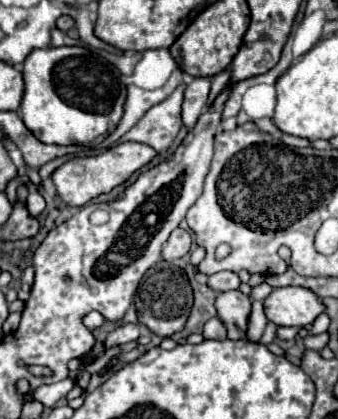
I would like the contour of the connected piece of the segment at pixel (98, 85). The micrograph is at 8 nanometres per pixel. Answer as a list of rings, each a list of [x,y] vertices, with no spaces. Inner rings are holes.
[[[45,47],[35,49],[27,55],[23,69],[25,93],[21,101],[21,119],[25,127],[43,143],[51,145],[87,145],[95,137],[113,131],[123,115],[123,103],[127,89],[121,83],[117,67],[107,63],[97,53],[91,53],[87,47]]]

